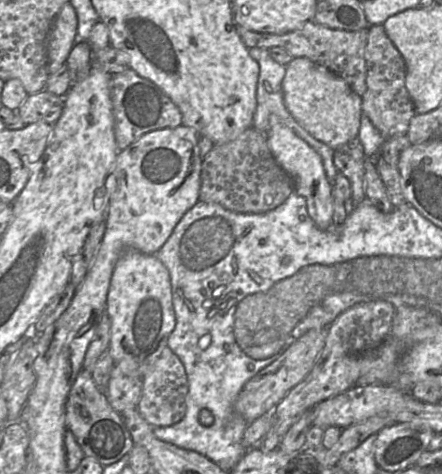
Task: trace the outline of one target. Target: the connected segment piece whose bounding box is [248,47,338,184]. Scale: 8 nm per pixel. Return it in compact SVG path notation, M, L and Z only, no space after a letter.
M248 48L249 55L259 65L259 77L256 87L256 108L253 116L253 122L251 128L260 132L267 132L270 124L282 123L290 128L298 137L304 140L310 147L312 147L321 157L325 174L328 181L333 184L338 169L333 162L334 149L326 145L325 143L316 140L309 132L307 132L288 112L282 92L282 81L285 76L286 67L279 64L271 57L269 50L266 48Z

